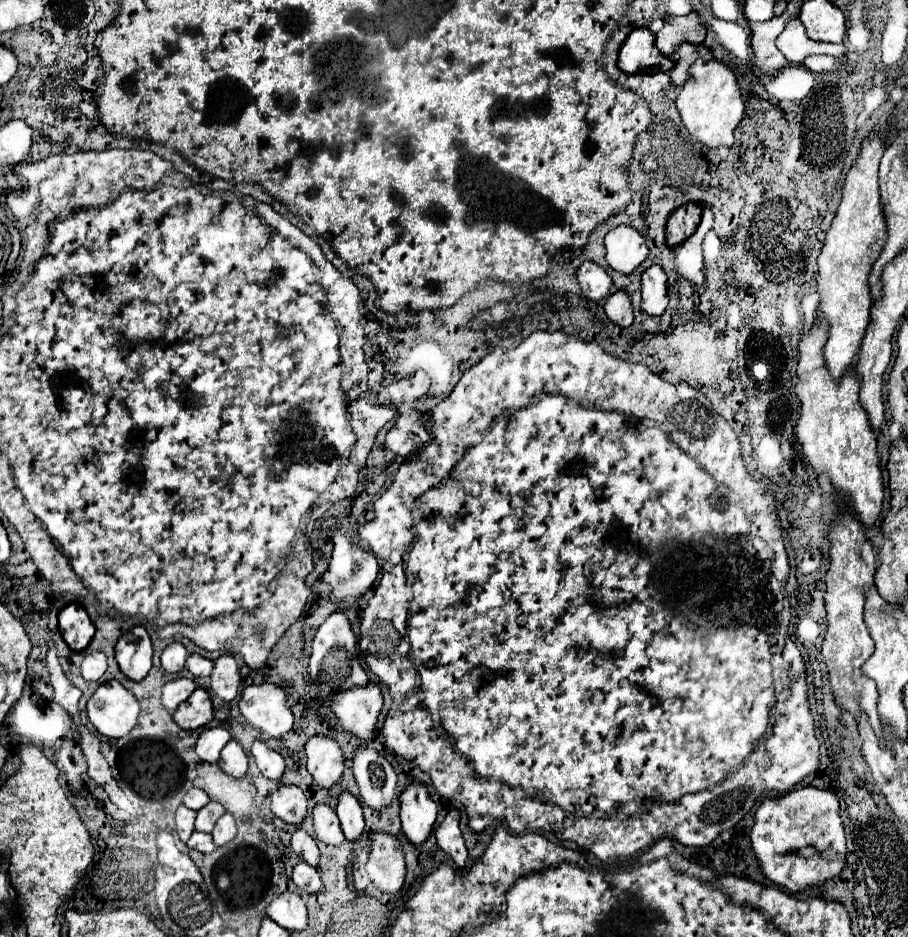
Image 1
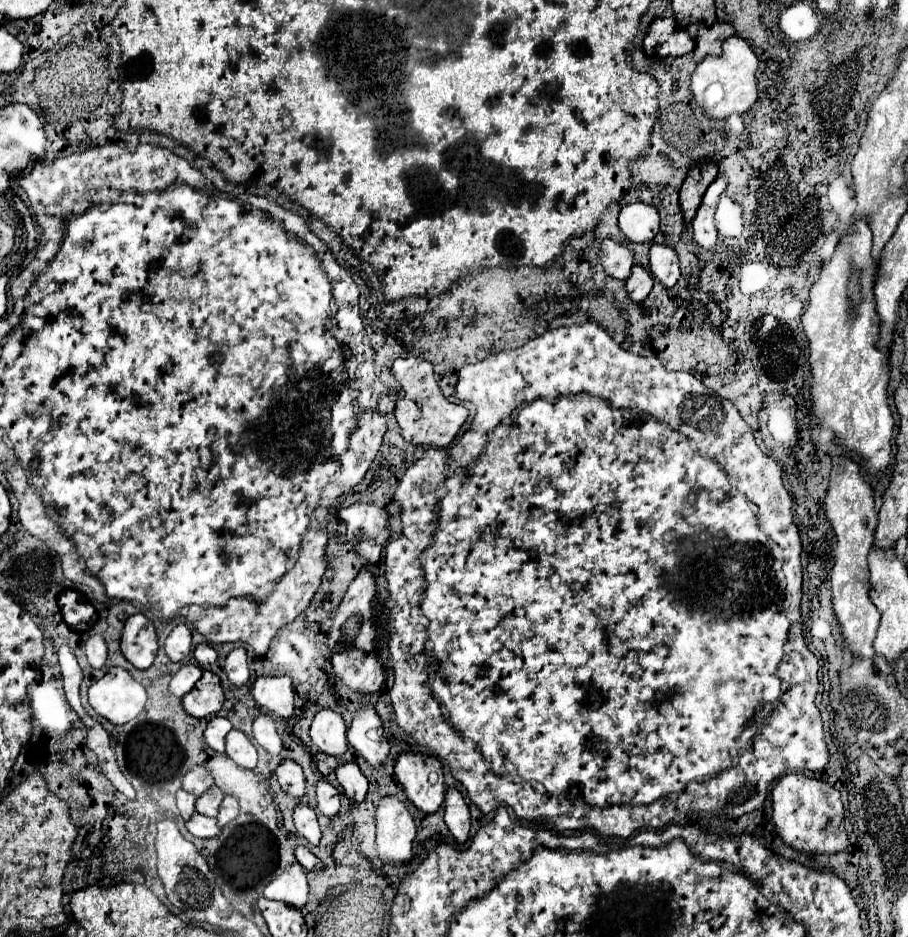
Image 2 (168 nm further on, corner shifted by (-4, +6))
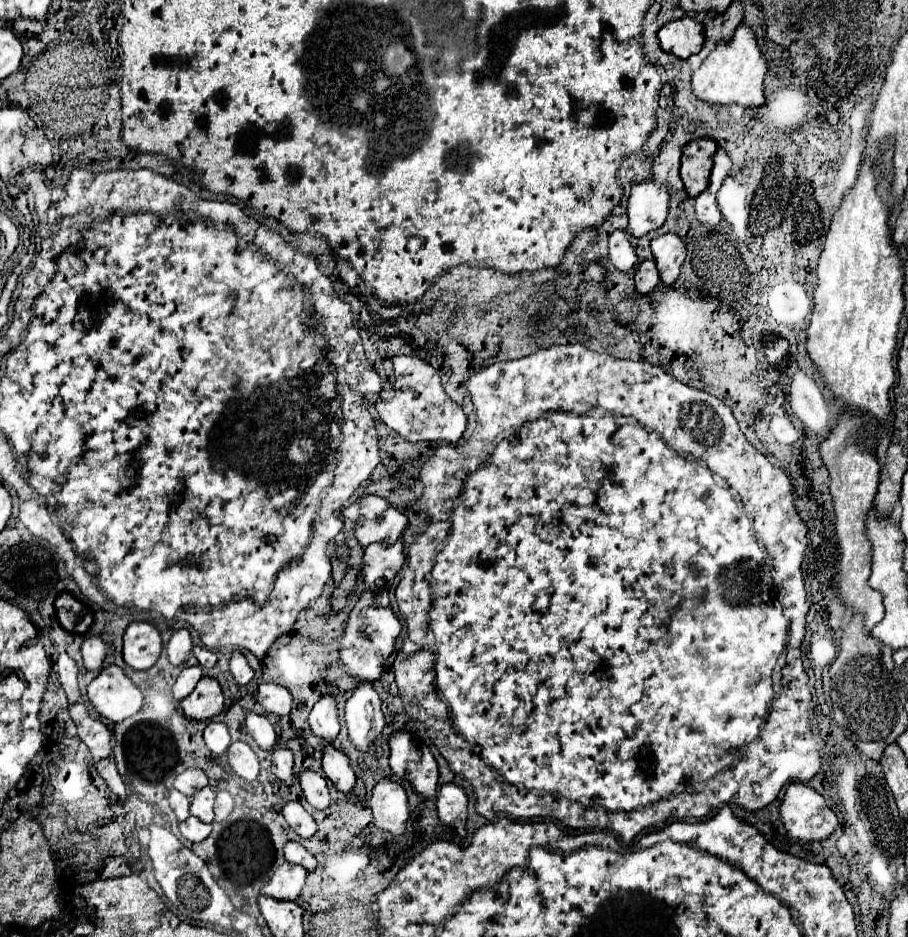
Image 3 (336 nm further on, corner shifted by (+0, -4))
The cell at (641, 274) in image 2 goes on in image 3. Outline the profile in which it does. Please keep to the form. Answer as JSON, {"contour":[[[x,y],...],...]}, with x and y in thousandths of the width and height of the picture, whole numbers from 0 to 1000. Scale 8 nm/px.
{"contour":[[[709,277],[703,288],[700,288],[700,309],[703,314],[714,314],[722,307],[722,303],[727,301],[727,295],[725,295],[725,288],[722,288],[722,282],[720,277]]]}

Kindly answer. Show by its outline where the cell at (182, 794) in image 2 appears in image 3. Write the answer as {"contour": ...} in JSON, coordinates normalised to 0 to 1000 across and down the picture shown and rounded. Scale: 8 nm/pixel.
{"contour":[[[192,841],[187,843],[187,860],[189,860],[189,864],[192,864],[192,869],[194,869],[194,873],[198,877],[209,871],[209,852],[198,847],[198,845],[194,845]]]}

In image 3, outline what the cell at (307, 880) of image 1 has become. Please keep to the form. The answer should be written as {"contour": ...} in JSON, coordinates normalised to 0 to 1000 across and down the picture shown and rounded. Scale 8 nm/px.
{"contour":[[[317,899],[315,905],[313,905],[313,916],[315,916],[315,920],[333,922],[335,909],[337,909],[337,905],[335,905],[333,901],[328,901],[328,899]]]}

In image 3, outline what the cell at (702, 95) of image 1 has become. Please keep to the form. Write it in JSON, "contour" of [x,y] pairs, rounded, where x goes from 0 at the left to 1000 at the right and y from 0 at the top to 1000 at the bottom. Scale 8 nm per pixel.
{"contour":[[[815,26],[804,45],[793,45],[769,75],[762,79],[762,98],[769,107],[780,111],[813,111],[817,115],[835,115],[841,111],[839,88],[844,79],[844,64],[837,58],[830,34]]]}

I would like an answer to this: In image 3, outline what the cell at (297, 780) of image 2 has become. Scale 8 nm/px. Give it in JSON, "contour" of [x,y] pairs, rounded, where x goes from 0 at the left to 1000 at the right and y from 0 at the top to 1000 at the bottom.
{"contour":[[[308,796],[300,800],[300,820],[297,822],[315,839],[322,839],[322,835],[324,835],[322,818],[324,818],[324,811],[322,811],[322,803],[319,800],[308,798]]]}

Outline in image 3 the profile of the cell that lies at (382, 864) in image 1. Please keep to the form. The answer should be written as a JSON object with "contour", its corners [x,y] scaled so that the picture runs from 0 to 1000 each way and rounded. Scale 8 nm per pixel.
{"contour":[[[419,832],[410,843],[407,862],[414,884],[432,890],[434,894],[447,888],[452,864],[443,837],[432,832]]]}

